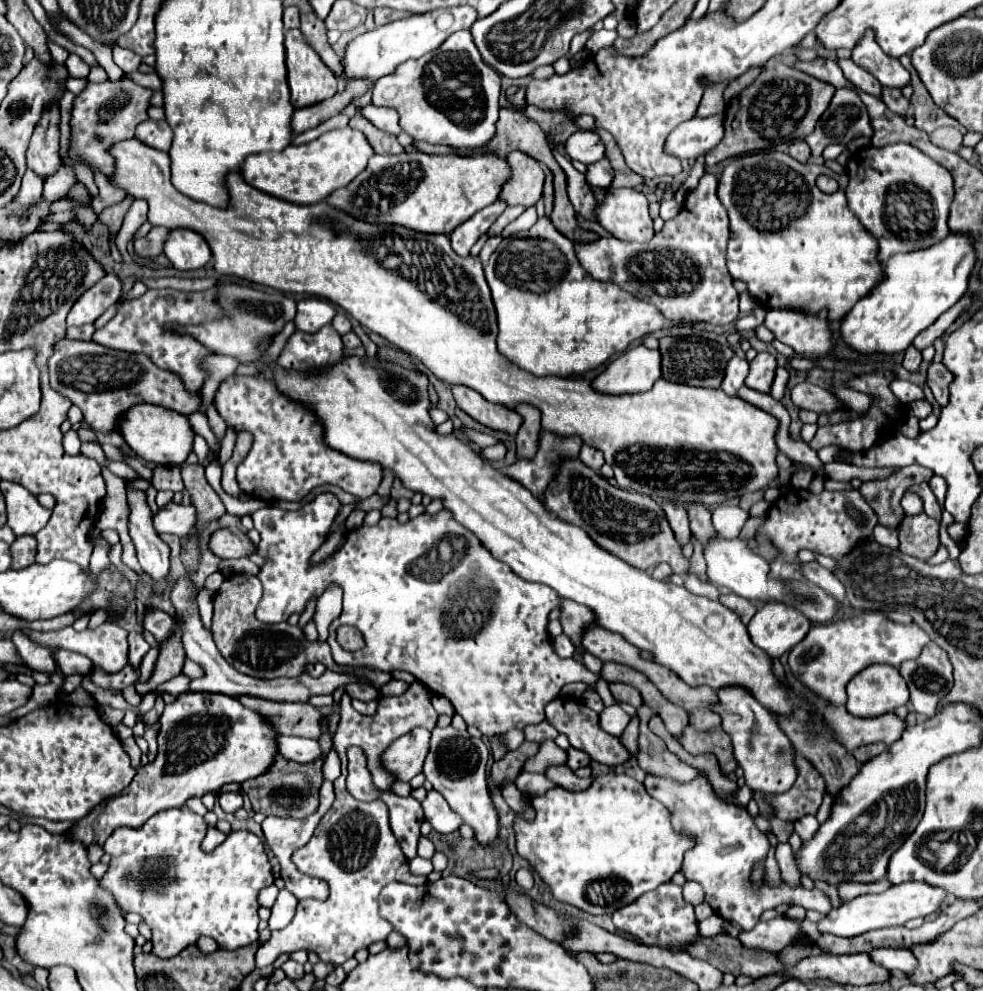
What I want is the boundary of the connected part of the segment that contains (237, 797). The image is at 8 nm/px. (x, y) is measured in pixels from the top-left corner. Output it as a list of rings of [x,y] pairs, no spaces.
[[[233,791],[233,793],[223,793],[219,797],[219,805],[225,813],[235,813],[237,809],[243,807],[243,797],[239,791]]]

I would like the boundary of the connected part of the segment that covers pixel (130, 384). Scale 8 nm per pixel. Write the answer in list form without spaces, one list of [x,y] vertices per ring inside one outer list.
[[[63,339],[49,359],[49,377],[51,387],[67,395],[83,411],[85,423],[101,433],[119,433],[121,415],[139,403],[161,405],[183,415],[191,415],[201,407],[201,391],[187,391],[177,373],[159,369],[147,355],[107,349],[93,341]]]

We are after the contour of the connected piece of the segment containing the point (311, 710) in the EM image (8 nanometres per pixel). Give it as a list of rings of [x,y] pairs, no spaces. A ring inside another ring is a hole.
[[[239,697],[245,707],[253,707],[253,711],[261,711],[267,719],[273,719],[273,727],[281,731],[281,735],[301,735],[319,739],[323,729],[321,721],[325,715],[319,711],[319,707],[311,703],[279,703],[279,701],[267,701],[259,697]]]

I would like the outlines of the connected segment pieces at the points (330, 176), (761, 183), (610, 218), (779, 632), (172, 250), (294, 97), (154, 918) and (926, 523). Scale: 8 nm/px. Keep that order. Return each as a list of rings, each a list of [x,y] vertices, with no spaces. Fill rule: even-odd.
[[[351,127],[327,131],[307,145],[291,145],[281,153],[257,153],[245,159],[241,177],[259,191],[273,197],[293,201],[297,205],[313,205],[327,199],[335,189],[349,185],[361,171],[365,171],[367,161],[375,155],[367,137]]]
[[[759,151],[759,153],[751,153],[751,155],[743,155],[743,157],[735,157],[721,173],[719,177],[719,187],[717,187],[717,193],[719,193],[719,201],[725,205],[727,213],[729,213],[729,245],[727,245],[727,267],[729,267],[729,273],[733,279],[741,279],[749,285],[749,291],[759,299],[759,303],[763,307],[769,307],[771,309],[779,309],[779,307],[793,307],[793,309],[803,309],[803,311],[809,311],[809,313],[817,313],[821,309],[827,309],[829,311],[829,321],[835,321],[835,319],[841,319],[845,317],[853,305],[863,299],[873,287],[875,283],[879,283],[883,279],[883,265],[877,261],[877,239],[873,239],[873,235],[869,235],[869,231],[865,231],[865,227],[859,223],[857,217],[853,217],[853,213],[849,211],[847,207],[847,199],[845,199],[845,185],[847,185],[849,177],[847,173],[833,173],[831,169],[827,169],[825,165],[815,165],[815,163],[797,163],[791,155],[787,153],[781,153],[781,151]],[[819,175],[829,175],[829,177],[835,177],[837,183],[839,183],[839,191],[835,193],[823,193],[817,185],[815,185],[815,179]]]
[[[611,187],[597,205],[597,221],[621,241],[645,243],[653,237],[653,219],[647,211],[647,197],[637,189]]]
[[[765,603],[747,625],[751,641],[771,657],[791,651],[809,627],[811,621],[803,613],[783,603]]]
[[[171,229],[165,239],[165,255],[179,271],[191,271],[211,261],[207,241],[191,229]]]
[[[299,29],[285,31],[285,51],[291,103],[295,107],[307,107],[337,93],[337,77],[305,43]]]
[[[181,805],[159,811],[137,829],[117,827],[105,841],[105,847],[113,847],[113,859],[101,883],[105,883],[105,887],[117,895],[117,903],[125,907],[125,913],[135,911],[145,919],[153,931],[153,953],[161,955],[163,959],[179,955],[185,947],[195,945],[199,937],[213,937],[221,949],[237,949],[257,941],[257,893],[273,883],[263,841],[247,829],[231,831],[227,841],[207,855],[201,851],[201,841],[206,832],[204,818],[193,813],[187,805]]]
[[[925,513],[917,517],[905,517],[899,525],[901,553],[927,561],[939,549],[939,523]]]

